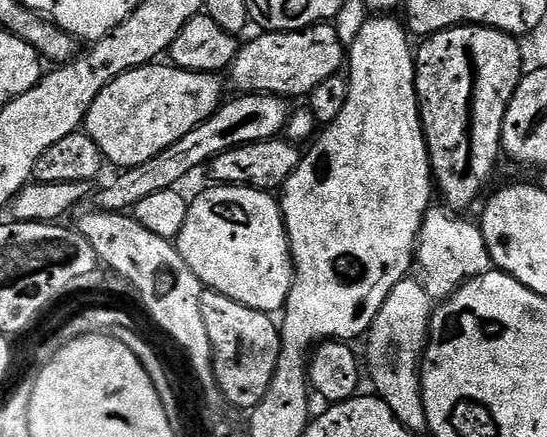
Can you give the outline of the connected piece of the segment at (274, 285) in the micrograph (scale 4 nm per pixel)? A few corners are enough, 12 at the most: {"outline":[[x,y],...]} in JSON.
{"outline":[[217,184],[175,241],[206,289],[284,309],[293,255],[278,197]]}

